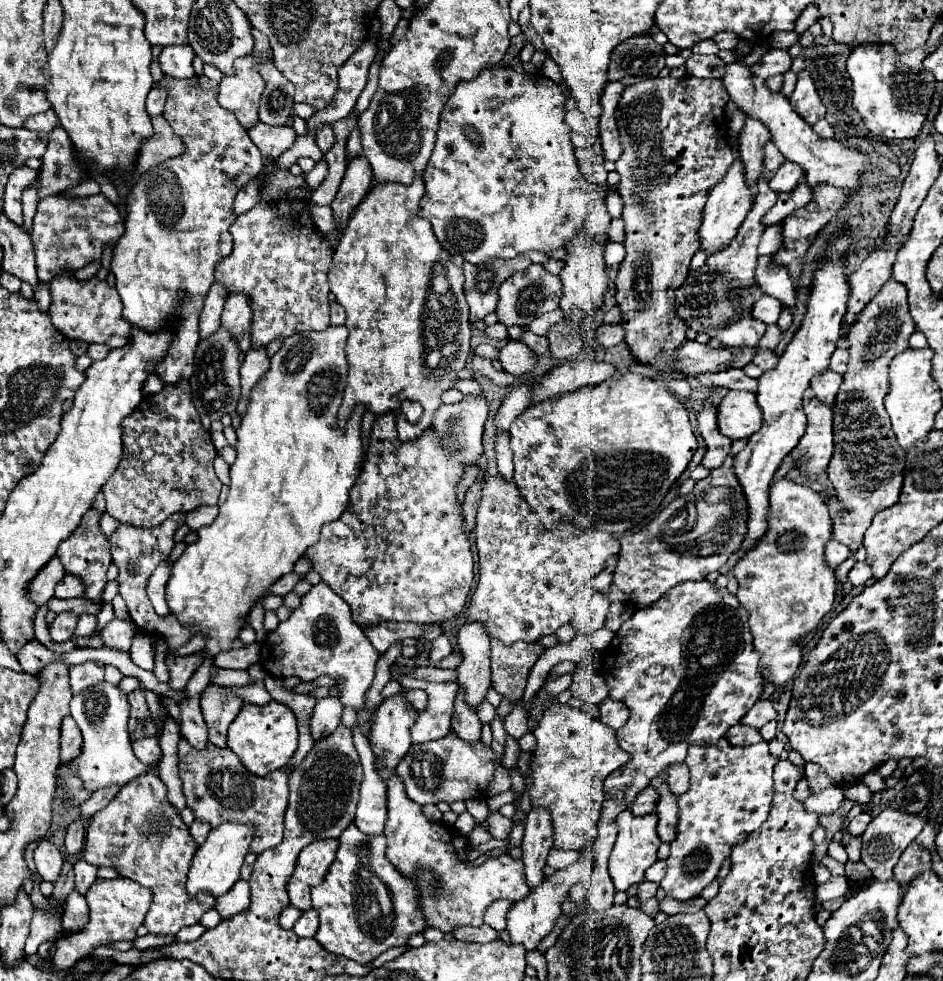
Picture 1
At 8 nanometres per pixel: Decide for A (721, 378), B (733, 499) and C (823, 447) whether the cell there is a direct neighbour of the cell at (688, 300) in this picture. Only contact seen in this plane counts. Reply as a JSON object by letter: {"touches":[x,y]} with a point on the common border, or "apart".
{"A":"apart","B":"apart","C":"apart"}

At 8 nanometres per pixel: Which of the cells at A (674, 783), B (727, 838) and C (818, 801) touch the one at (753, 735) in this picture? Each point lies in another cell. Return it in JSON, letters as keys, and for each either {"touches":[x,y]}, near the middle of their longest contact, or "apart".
{"A":"apart","B":{"touches":[740,746]},"C":"apart"}

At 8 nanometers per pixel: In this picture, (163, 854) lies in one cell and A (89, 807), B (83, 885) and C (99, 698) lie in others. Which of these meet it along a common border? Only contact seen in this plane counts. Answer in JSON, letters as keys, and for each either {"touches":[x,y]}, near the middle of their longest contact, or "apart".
{"A":{"touches":[106,806]},"B":{"touches":[88,862]},"C":{"touches":[135,778]}}

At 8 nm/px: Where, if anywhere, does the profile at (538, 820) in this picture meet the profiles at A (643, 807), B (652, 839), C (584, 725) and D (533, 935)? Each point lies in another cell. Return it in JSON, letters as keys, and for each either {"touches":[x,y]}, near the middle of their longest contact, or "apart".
{"A":"apart","B":"apart","C":{"touches":[550,822]},"D":{"touches":[538,884]}}

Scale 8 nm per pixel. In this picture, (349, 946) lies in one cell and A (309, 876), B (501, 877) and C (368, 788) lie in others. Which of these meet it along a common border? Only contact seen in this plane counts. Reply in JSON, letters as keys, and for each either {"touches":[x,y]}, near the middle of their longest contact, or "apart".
{"A":{"touches":[325,875]},"B":{"touches":[405,876]},"C":{"touches":[365,833]}}

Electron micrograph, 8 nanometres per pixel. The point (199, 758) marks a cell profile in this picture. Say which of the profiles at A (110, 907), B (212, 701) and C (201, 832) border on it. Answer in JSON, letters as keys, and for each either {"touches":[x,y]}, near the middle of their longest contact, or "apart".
{"A":"apart","B":{"touches":[218,747]},"C":{"touches":[204,821]}}

